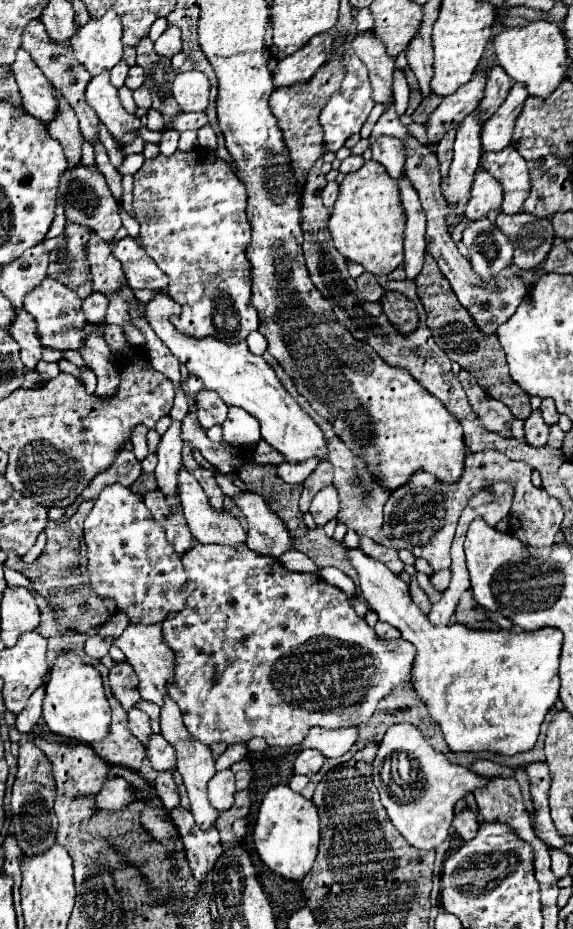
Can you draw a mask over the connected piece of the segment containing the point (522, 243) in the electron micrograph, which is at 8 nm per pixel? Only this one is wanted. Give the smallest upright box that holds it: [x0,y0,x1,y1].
[496,213,554,269]

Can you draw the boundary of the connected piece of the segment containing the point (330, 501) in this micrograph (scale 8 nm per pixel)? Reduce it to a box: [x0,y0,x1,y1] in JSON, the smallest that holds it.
[310,485,340,527]

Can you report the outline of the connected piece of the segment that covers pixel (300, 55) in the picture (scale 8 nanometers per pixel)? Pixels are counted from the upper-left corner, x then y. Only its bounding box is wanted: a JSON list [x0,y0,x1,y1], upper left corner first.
[272,33,334,89]

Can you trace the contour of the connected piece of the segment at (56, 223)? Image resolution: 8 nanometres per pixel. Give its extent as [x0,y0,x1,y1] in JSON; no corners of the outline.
[48,207,66,237]

